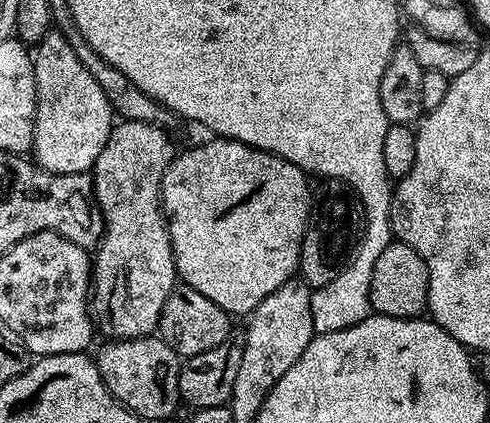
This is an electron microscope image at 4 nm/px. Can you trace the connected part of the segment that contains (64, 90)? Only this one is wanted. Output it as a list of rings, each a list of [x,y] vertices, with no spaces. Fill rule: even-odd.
[[[58,29],[34,44],[35,128],[30,154],[43,171],[82,175],[95,166],[113,126],[113,110],[91,73]]]

